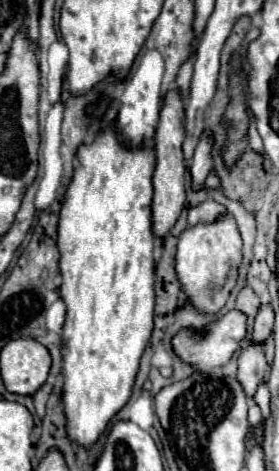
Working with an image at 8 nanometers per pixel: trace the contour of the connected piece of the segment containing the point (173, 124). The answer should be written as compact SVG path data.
M172 90L164 98L164 108L160 112L158 132L156 132L156 168L154 168L154 198L152 198L152 230L154 236L164 240L172 226L176 224L184 202L186 202L186 186L184 186L184 174L186 174L186 162L182 158L182 142L184 142L184 128L182 128L182 114L184 114L184 100L180 98L178 90Z

